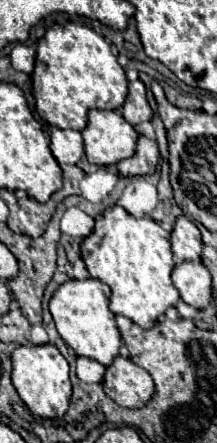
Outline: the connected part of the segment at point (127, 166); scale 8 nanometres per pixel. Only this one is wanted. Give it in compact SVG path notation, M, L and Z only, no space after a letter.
M140 136L138 138L138 148L132 158L126 158L118 162L118 174L128 178L128 176L150 176L156 172L156 164L160 160L158 154L158 144Z

